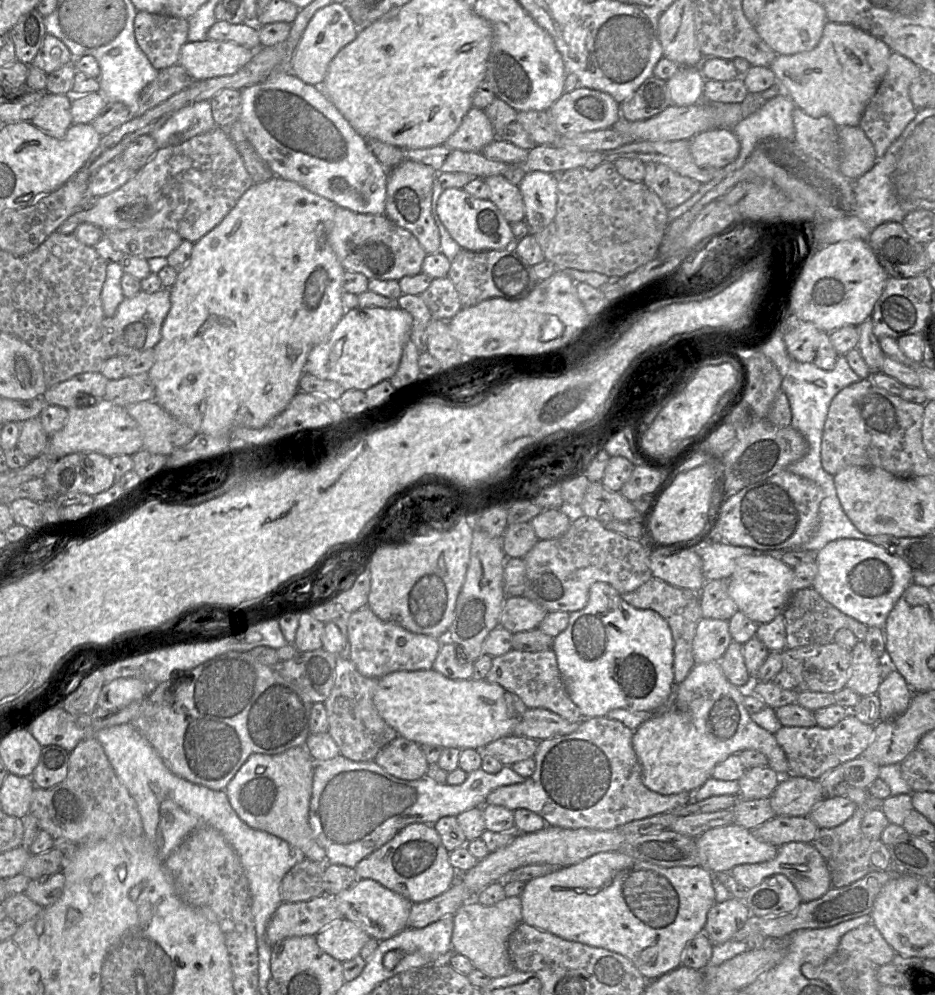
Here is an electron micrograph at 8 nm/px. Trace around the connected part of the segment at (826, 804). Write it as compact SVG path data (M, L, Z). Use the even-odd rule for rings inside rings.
M846 796L825 797L809 813L818 828L833 828L847 821L858 805Z

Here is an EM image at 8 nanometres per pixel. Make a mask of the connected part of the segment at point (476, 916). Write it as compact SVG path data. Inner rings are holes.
M520 896L506 897L491 906L484 906L472 899L453 915L452 951L467 957L474 969L480 970L491 979L508 975L515 970L509 958L508 939L521 922Z

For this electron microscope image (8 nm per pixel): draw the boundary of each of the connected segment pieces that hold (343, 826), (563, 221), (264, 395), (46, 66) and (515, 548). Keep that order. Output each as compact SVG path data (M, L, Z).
M340 754L331 760L317 763L315 767L309 824L317 843L325 850L329 864L355 868L361 860L390 841L406 826L413 823L434 825L442 817L457 817L466 810L483 806L487 796L496 788L523 783L525 780L508 765L504 765L496 774L487 773L482 768L474 770L468 773L460 785L439 784L427 776L418 780L405 780L391 775L374 760L353 761Z
M605 162L594 169L574 168L566 170L558 181L557 185L557 207L556 216L553 221L542 231L534 234L538 244L540 245L545 259L553 262L557 269L576 269L580 271L594 271L605 274L608 277L624 277L628 273L633 272L638 267L648 263L658 254L658 249L666 235L668 227L668 211L659 197L641 182L633 182L627 180L619 174L612 162Z
M273 176L271 179L254 183L237 201L236 205L215 226L194 243L189 263L178 273L170 288L171 308L165 318L161 339L153 348L155 363L148 375L155 388L156 401L166 412L197 434L214 437L228 436L235 428L261 428L280 414L299 391L299 380L312 348L330 335L345 313L342 304L342 277L345 272L328 242L337 205L318 196L299 184Z
M46 33L31 65L49 74L73 61L73 55L68 47L57 37Z
M530 522L507 525L502 535L502 546L507 558L523 558L538 542Z

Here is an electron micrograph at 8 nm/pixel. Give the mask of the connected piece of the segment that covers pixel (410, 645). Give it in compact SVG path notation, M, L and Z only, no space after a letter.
M368 606L348 614L346 620L350 643L349 659L362 675L380 679L396 671L433 669L442 640L416 634L397 624L385 622L377 617Z

